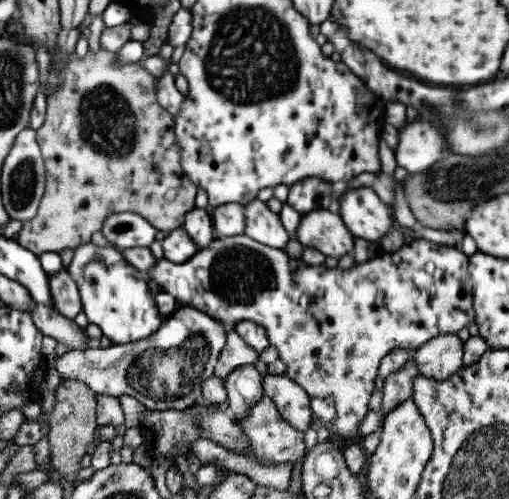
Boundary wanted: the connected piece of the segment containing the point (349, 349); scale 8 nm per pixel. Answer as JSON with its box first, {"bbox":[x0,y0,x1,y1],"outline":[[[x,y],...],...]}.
{"bbox":[142,233,475,442],"outline":[[[243,233],[232,235],[231,237],[214,238],[208,243],[207,247],[195,252],[185,262],[173,263],[164,258],[159,259],[155,261],[151,271],[145,271],[142,275],[144,279],[154,281],[167,294],[173,295],[179,307],[192,308],[198,312],[206,313],[209,317],[212,317],[213,321],[219,321],[226,332],[232,330],[237,321],[253,321],[257,325],[261,325],[261,328],[265,329],[269,345],[277,350],[278,358],[286,365],[284,374],[297,385],[300,385],[301,389],[304,389],[305,394],[309,397],[309,410],[311,410],[313,419],[310,427],[314,430],[324,427],[330,433],[335,433],[335,435],[340,435],[345,437],[345,439],[351,438],[358,442],[361,440],[361,435],[358,432],[358,423],[369,411],[367,404],[369,404],[369,399],[374,392],[373,379],[377,375],[380,359],[391,352],[392,349],[416,350],[419,346],[432,340],[433,337],[449,335],[449,333],[457,335],[461,329],[467,329],[469,322],[475,321],[471,285],[469,285],[469,280],[467,280],[467,262],[468,257],[458,247],[438,245],[423,238],[413,238],[406,240],[394,252],[385,252],[385,255],[381,255],[381,257],[375,256],[368,261],[358,263],[356,266],[352,265],[349,269],[339,269],[338,267],[328,269],[324,263],[312,267],[301,261],[301,259],[290,259],[282,249],[275,249],[268,245],[257,243],[257,241],[253,241]]]}

